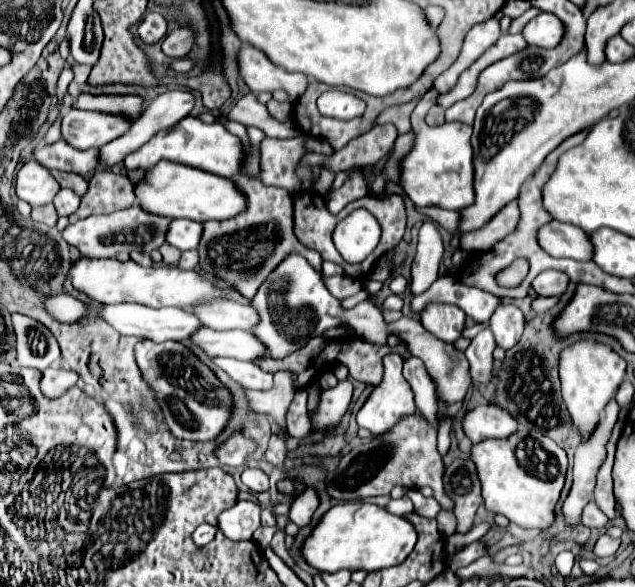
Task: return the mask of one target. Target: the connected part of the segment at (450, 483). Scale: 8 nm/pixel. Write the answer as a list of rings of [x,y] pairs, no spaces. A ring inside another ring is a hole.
[[[454,460],[444,470],[444,492],[454,502],[454,516],[458,518],[456,534],[466,534],[474,524],[478,506],[482,504],[480,480],[472,460]]]

